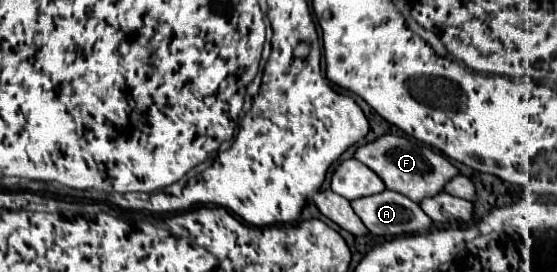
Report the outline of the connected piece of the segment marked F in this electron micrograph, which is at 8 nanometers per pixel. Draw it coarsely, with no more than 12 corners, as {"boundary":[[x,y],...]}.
{"boundary":[[384,134],[354,158],[388,190],[436,196],[458,170],[416,138]]}

